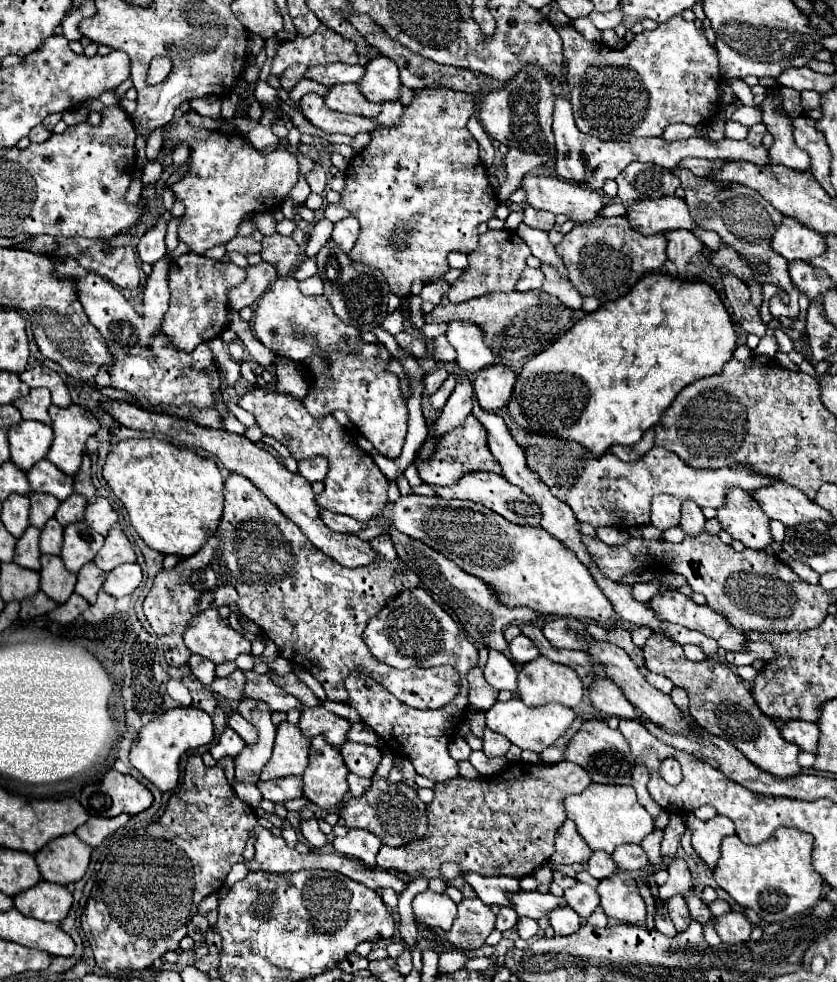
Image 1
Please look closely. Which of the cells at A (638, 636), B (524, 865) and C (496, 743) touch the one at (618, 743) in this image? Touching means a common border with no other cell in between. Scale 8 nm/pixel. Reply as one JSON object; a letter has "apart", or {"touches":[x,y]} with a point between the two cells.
{"A":"apart","B":{"touches":[581,767]},"C":"apart"}

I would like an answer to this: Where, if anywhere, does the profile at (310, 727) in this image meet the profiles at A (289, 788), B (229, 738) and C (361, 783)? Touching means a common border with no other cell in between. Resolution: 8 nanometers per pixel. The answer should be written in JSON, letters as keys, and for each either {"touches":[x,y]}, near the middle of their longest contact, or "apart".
{"A":"apart","B":"apart","C":"apart"}

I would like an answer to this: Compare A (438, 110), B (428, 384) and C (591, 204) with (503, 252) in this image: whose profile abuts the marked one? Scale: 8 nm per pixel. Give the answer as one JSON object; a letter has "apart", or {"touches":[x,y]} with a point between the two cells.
{"A":{"touches":[476,247]},"B":"apart","C":"apart"}

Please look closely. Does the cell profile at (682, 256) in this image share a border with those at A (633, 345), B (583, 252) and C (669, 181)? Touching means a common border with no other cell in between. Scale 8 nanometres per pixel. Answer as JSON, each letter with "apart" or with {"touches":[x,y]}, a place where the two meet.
{"A":{"touches":[682,279]},"B":{"touches":[666,246]},"C":"apart"}

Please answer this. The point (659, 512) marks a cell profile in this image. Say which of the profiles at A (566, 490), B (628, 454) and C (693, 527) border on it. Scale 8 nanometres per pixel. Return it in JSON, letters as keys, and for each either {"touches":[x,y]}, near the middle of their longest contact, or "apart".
{"A":{"touches":[656,495]},"B":"apart","C":{"touches":[680,512]}}

